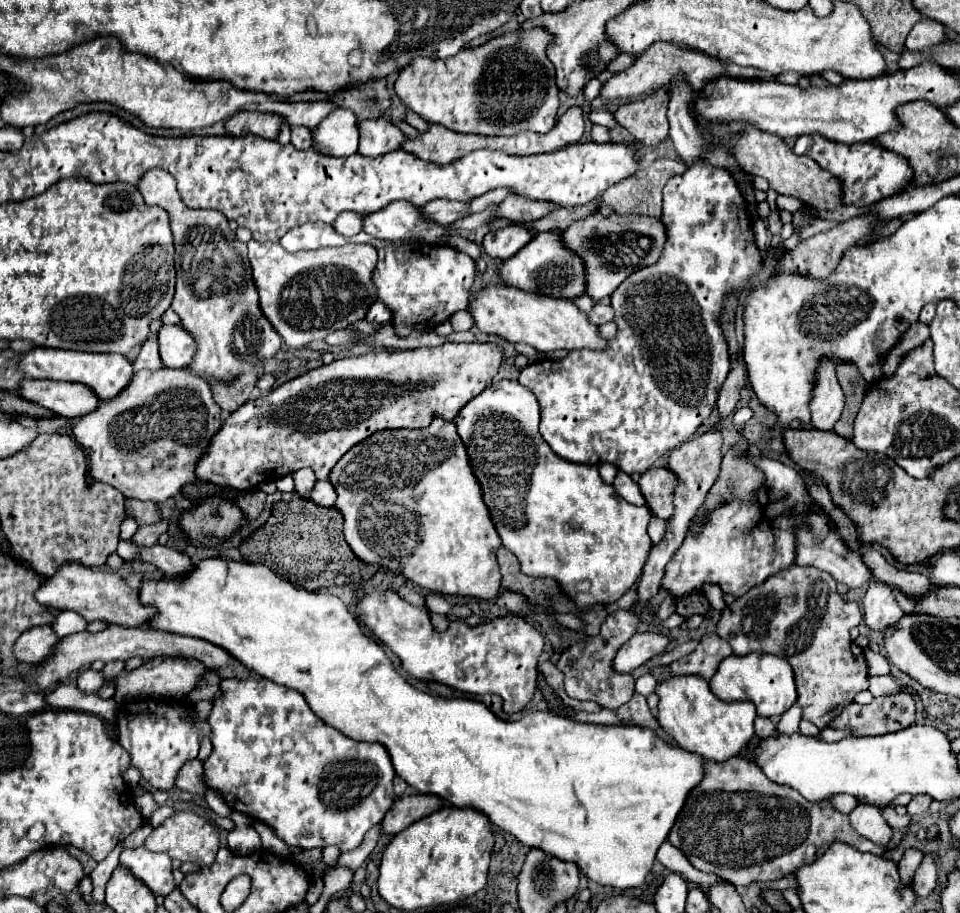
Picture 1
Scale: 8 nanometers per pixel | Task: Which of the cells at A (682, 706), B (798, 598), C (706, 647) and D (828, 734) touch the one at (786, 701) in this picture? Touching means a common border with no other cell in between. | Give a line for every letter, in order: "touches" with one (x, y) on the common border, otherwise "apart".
A: touches (731, 701)
B: touches (782, 658)
C: touches (718, 665)
D: apart

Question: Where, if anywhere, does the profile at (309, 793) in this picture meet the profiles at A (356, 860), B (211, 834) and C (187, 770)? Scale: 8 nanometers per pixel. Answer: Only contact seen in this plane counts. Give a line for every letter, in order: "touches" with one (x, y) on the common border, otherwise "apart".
A: touches (361, 840)
B: apart
C: touches (201, 775)

